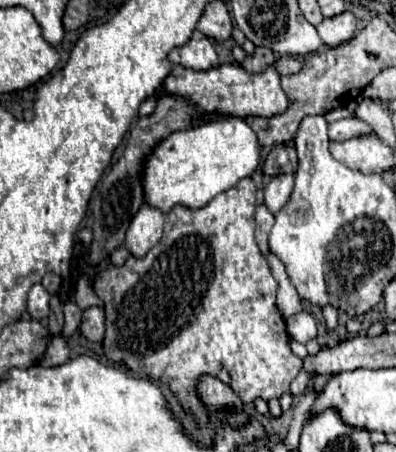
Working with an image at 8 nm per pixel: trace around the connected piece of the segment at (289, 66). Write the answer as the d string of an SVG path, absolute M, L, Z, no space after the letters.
M286 57L286 59L278 59L276 63L274 63L274 67L276 67L276 71L280 73L280 75L290 75L290 73L296 73L300 67L302 67L302 63L298 63L296 59L292 59L292 57Z

